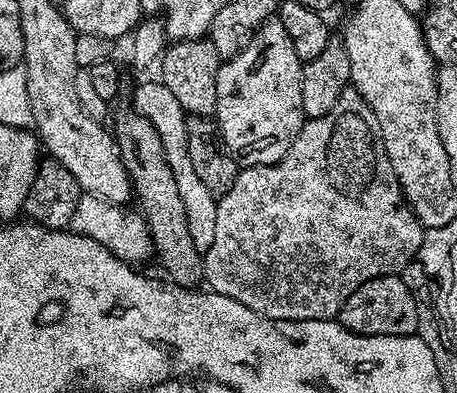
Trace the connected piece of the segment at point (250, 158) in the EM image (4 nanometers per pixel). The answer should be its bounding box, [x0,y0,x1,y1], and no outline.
[214,18,307,165]

